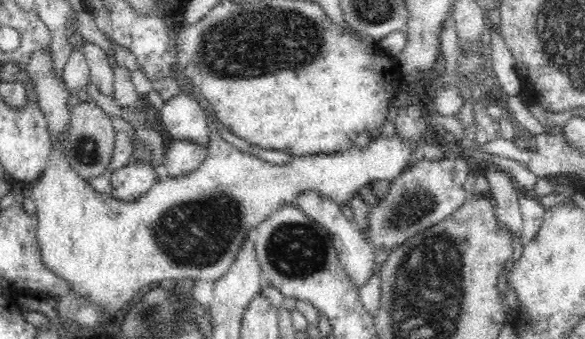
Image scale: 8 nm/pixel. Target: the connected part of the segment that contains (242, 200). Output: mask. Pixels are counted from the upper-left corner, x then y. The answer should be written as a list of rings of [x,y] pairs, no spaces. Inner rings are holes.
[[[43,47],[36,50],[25,70],[34,82],[34,91],[38,106],[46,117],[52,149],[46,168],[36,178],[34,187],[28,192],[32,196],[37,210],[36,239],[42,253],[46,269],[56,277],[66,281],[70,291],[98,305],[104,311],[104,322],[118,322],[122,314],[130,308],[132,296],[148,286],[159,284],[163,280],[193,279],[196,281],[218,281],[225,276],[234,264],[236,256],[246,242],[250,230],[266,220],[282,205],[293,204],[297,196],[305,190],[318,191],[339,205],[350,201],[358,190],[374,180],[394,180],[406,168],[410,153],[416,149],[409,140],[379,136],[370,141],[368,146],[352,146],[344,152],[334,154],[310,154],[310,156],[291,156],[286,164],[275,165],[242,152],[239,148],[226,142],[217,132],[212,116],[206,113],[210,130],[208,154],[196,170],[179,177],[164,176],[154,186],[134,202],[124,202],[112,198],[108,193],[96,191],[87,179],[82,178],[67,161],[65,150],[61,150],[61,138],[69,131],[69,93],[66,84],[54,78],[52,74],[52,48]]]

